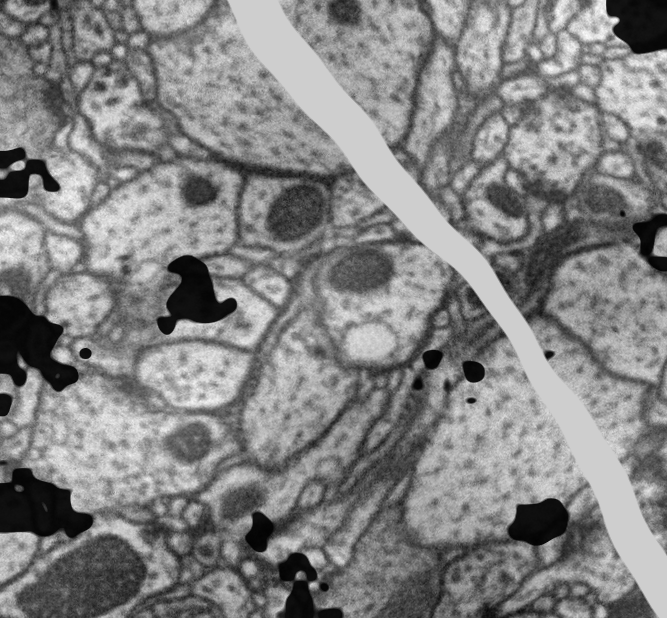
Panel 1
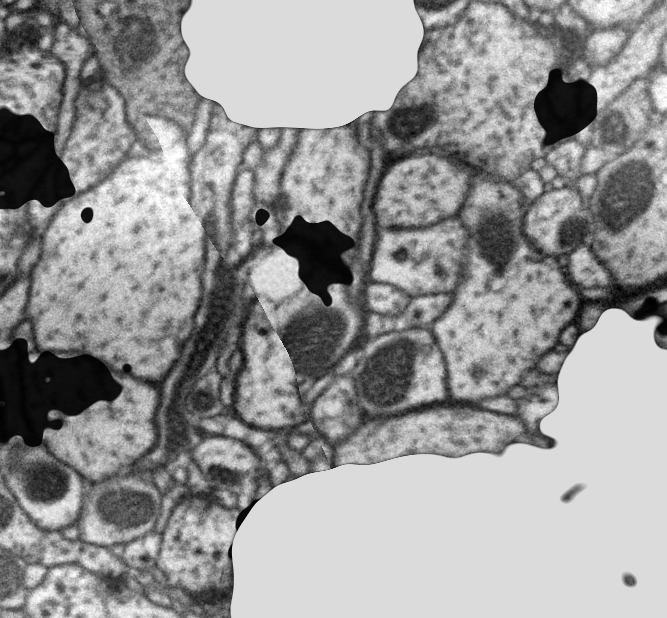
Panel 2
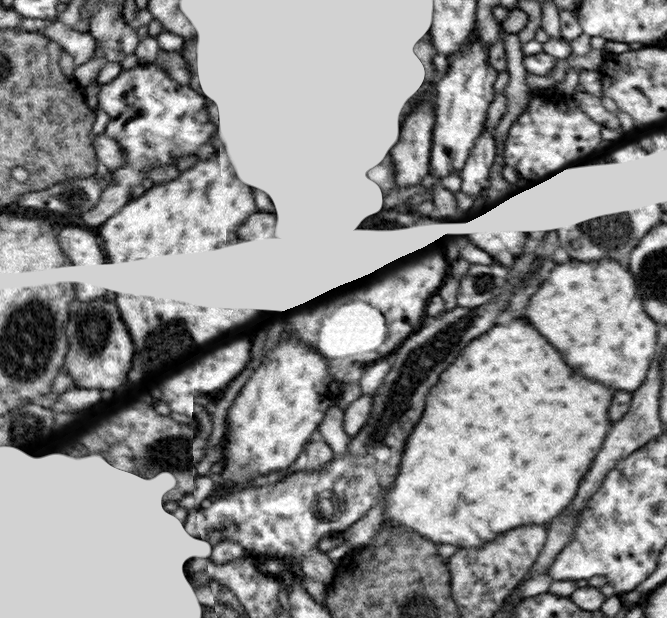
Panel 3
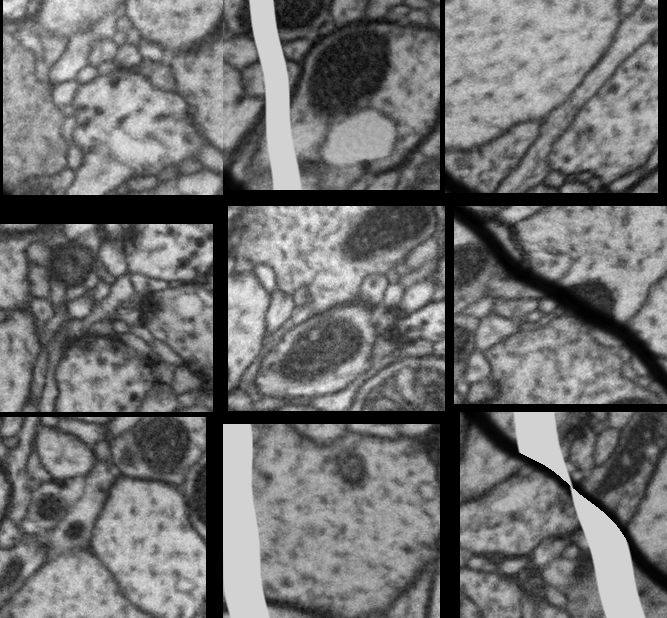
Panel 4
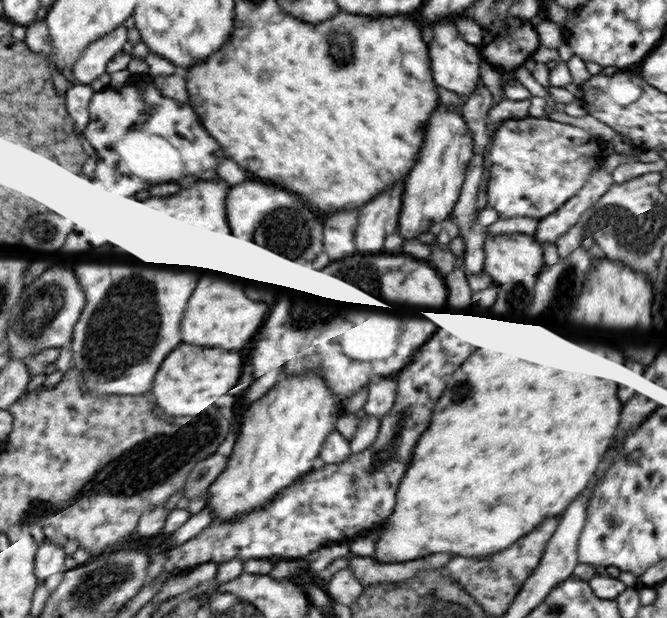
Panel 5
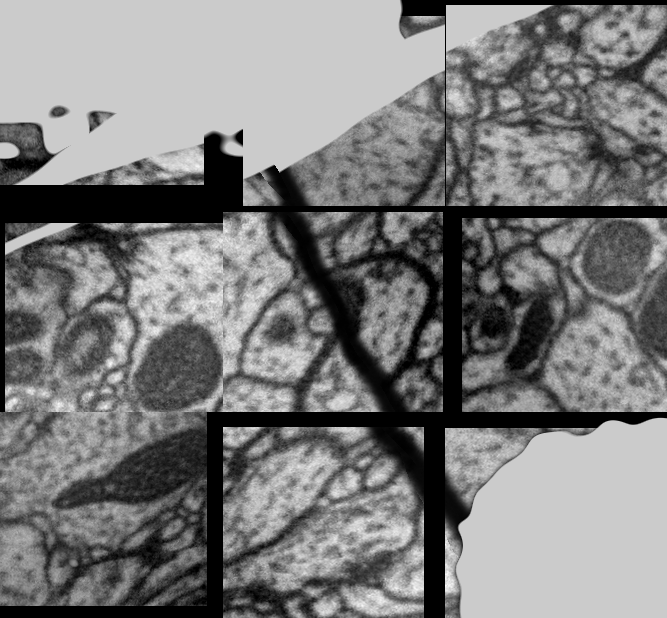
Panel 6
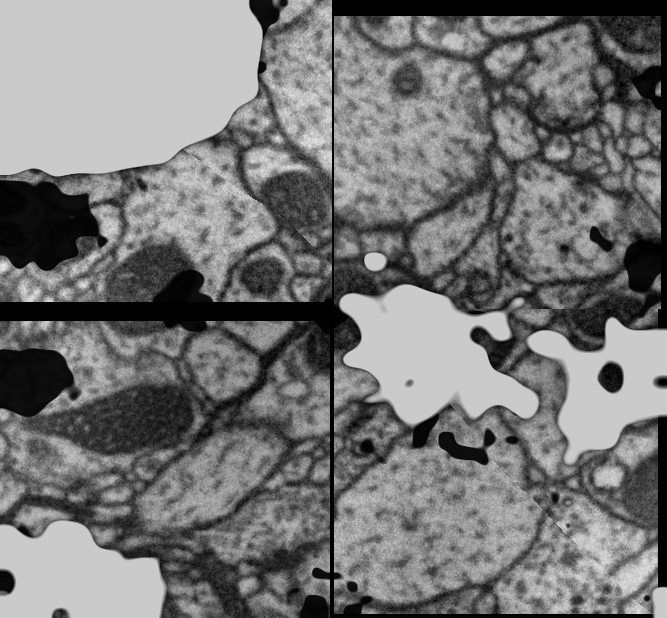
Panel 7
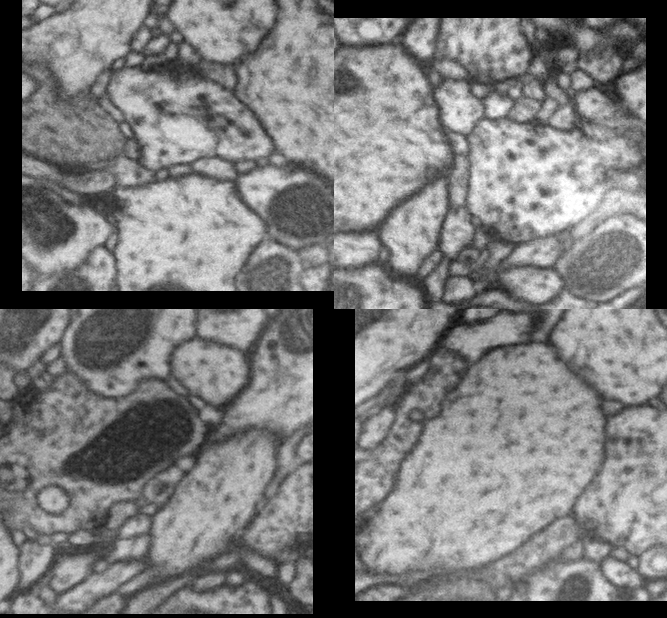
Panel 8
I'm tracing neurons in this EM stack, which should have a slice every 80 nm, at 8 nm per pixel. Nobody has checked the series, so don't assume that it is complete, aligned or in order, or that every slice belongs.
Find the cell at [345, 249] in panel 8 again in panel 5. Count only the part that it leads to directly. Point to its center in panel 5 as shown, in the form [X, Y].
[380, 219]

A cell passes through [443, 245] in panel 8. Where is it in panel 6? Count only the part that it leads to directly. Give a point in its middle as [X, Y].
[470, 226]

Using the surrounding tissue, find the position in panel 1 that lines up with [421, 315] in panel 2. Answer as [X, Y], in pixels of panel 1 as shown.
[240, 261]

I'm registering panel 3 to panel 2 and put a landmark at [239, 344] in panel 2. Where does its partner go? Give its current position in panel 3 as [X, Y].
[423, 315]

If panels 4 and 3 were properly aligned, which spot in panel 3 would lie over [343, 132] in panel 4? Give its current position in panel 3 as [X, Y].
[334, 327]

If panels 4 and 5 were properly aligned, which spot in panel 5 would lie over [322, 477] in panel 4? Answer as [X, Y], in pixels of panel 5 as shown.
[308, 50]

